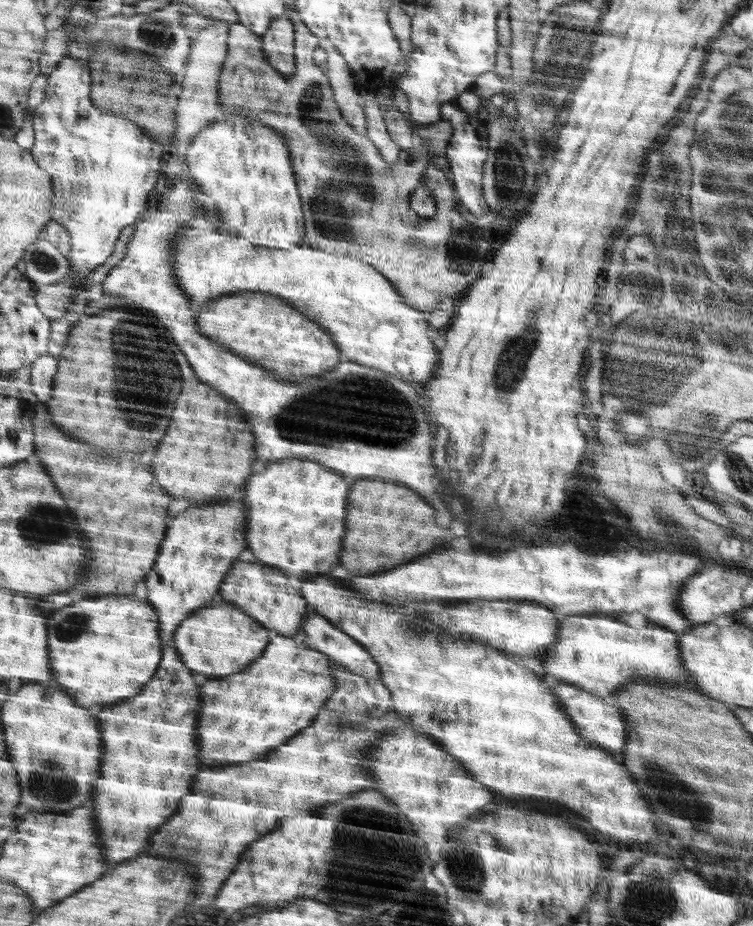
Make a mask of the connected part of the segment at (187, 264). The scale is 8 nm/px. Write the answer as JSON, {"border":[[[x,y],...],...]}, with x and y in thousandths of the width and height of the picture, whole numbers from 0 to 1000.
{"border":[[[271,234],[251,240],[251,245],[238,253],[232,271],[232,293],[238,307],[255,323],[258,334],[266,336],[283,324],[316,316],[359,316],[380,324],[396,338],[412,343],[436,359],[446,369],[454,387],[481,395],[494,395],[542,413],[570,411],[586,390],[584,378],[574,374],[566,363],[566,337],[555,336],[534,323],[534,317],[499,288],[467,275],[452,275],[414,267],[406,262],[385,269],[353,268],[315,256],[305,248],[293,249]]]}

